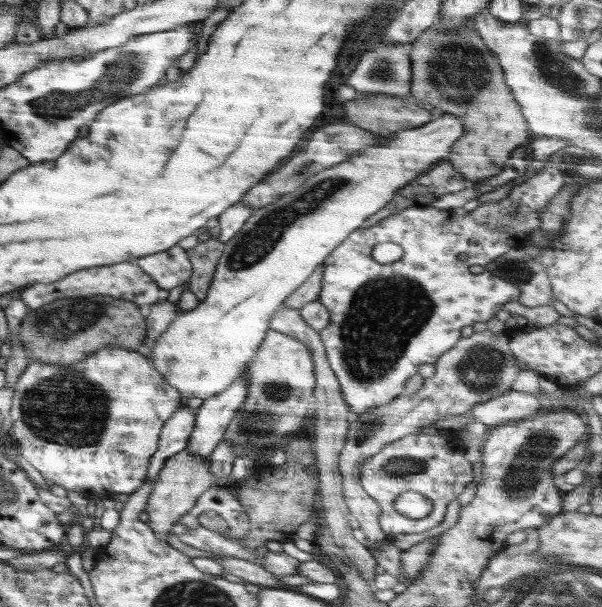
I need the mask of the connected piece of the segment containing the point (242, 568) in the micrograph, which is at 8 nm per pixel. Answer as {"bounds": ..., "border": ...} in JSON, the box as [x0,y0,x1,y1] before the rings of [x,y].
{"bounds":[211,557,296,589],"border":[[[233,557],[225,558],[211,558],[211,560],[216,560],[223,565],[223,572],[233,574],[233,576],[239,576],[243,578],[244,582],[250,582],[254,584],[257,588],[269,587],[277,588],[282,587],[283,589],[295,589],[296,586],[291,586],[281,582],[277,575],[270,573],[267,569],[251,563],[245,560],[239,560]]]}

